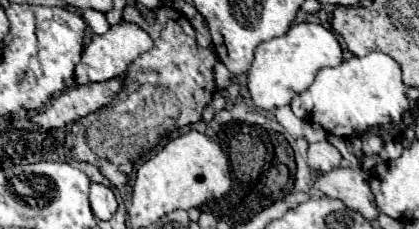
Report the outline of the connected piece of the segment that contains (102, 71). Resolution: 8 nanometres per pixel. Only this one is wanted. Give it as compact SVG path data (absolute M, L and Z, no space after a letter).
M120 21L116 25L110 27L110 31L106 35L94 35L90 39L90 43L86 45L84 53L82 53L82 61L76 65L74 77L78 85L86 85L92 81L110 81L116 77L122 77L128 69L128 65L144 51L148 51L152 47L152 39L146 31L142 31L138 25Z

